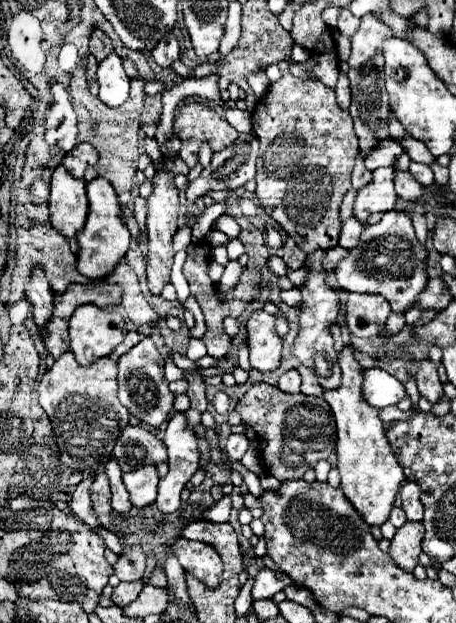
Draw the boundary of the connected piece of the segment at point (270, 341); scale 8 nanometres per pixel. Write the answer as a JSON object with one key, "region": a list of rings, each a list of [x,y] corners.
{"region":[[[259,309],[247,319],[247,341],[251,351],[251,367],[259,371],[275,371],[281,361],[281,337],[275,331],[273,315]]]}

